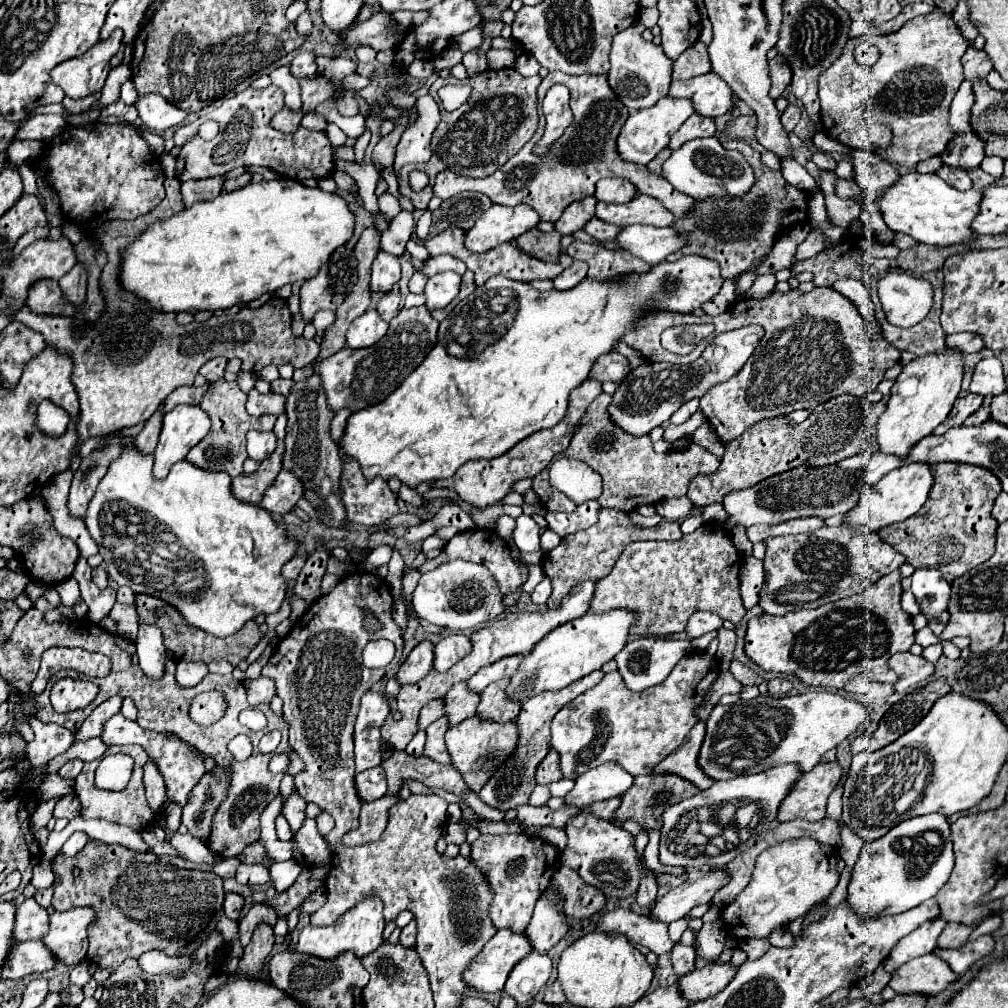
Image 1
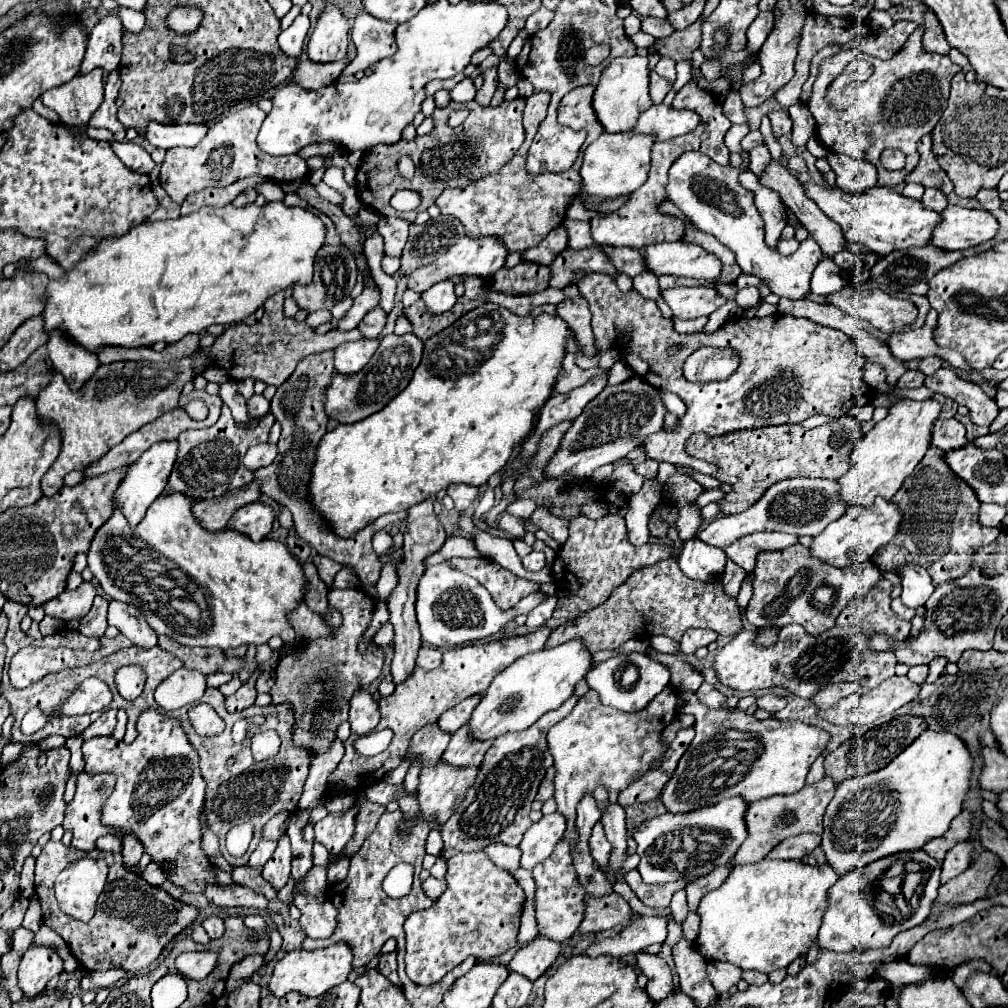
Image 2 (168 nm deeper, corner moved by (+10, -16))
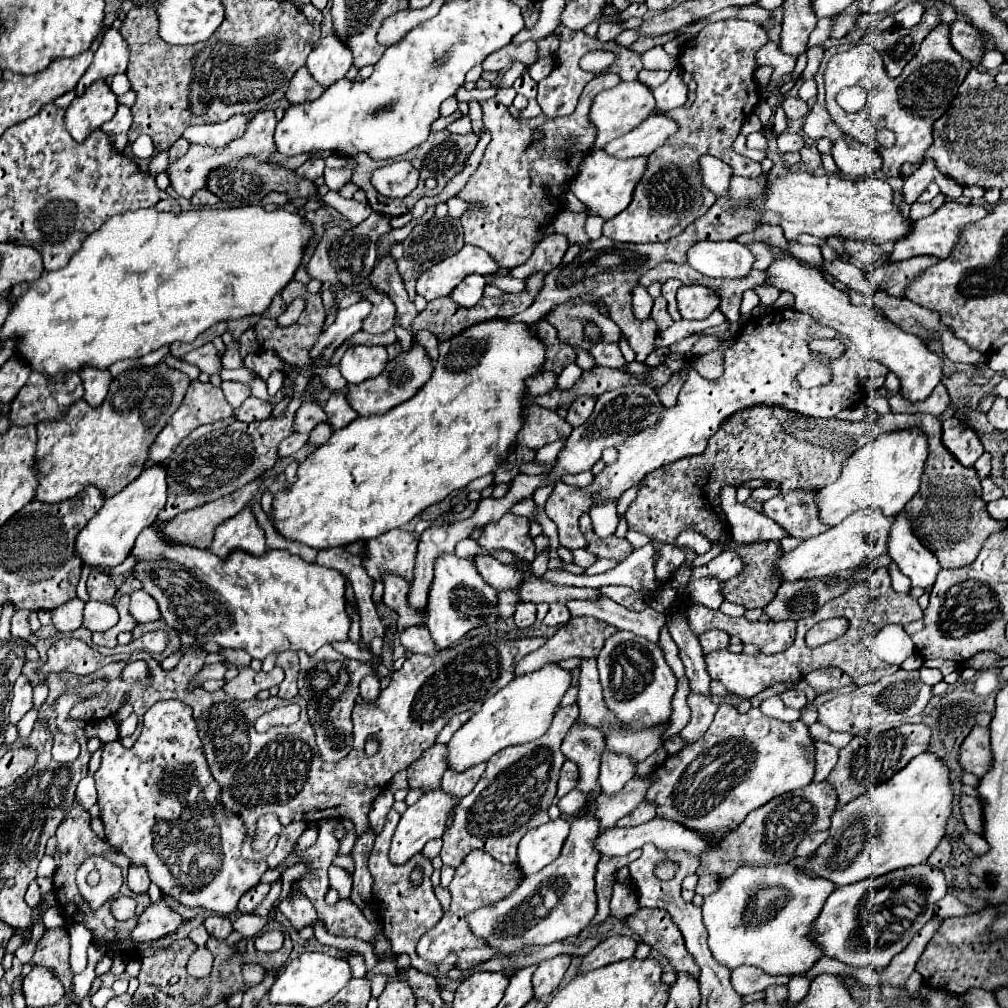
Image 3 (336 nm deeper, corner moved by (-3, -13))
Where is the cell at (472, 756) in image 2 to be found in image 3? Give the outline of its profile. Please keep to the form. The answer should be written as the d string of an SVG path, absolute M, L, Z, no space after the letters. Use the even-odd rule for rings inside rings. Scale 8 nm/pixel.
M487 763L473 765L473 769L465 769L465 773L449 773L449 771L445 771L445 775L441 779L441 787L461 799L461 797L465 797L467 793L473 791L473 787L477 785L477 781L483 775L485 767L487 767Z

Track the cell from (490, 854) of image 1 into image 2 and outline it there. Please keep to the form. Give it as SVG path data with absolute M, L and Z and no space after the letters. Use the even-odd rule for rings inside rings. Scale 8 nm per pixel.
M472 852L472 854L456 854L448 862L448 872L444 876L448 888L446 892L424 912L414 912L408 916L404 930L406 930L406 974L416 984L436 984L446 972L450 972L454 966L464 962L468 956L474 956L478 960L482 958L494 958L498 954L504 954L512 946L516 946L518 936L518 918L522 902L526 900L524 890L518 886L518 882L502 868L498 868L484 852Z

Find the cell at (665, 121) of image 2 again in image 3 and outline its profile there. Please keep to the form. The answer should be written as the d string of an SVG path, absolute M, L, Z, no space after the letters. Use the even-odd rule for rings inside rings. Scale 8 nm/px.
M655 113L649 119L645 119L641 125L637 125L633 131L629 131L627 135L607 143L605 151L621 159L649 155L653 153L653 149L661 147L671 133L677 133L677 123L667 115Z

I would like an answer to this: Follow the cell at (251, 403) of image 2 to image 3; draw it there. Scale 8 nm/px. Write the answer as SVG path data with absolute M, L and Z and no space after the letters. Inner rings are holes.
M249 397L239 409L233 411L233 415L239 421L263 421L265 417L269 417L273 411L273 405L269 401L261 401L257 397Z

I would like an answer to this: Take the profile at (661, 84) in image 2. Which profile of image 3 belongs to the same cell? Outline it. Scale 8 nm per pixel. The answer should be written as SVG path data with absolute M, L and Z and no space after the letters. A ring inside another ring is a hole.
M641 69L641 73L637 75L637 79L645 85L649 85L651 89L655 89L657 85L665 83L669 77L669 71L647 71L647 69Z

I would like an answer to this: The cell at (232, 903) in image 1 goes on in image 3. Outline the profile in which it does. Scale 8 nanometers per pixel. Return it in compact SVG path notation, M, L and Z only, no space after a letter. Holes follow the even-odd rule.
M211 915L211 917L205 919L203 925L207 927L209 935L215 937L215 939L227 939L233 933L231 919L229 917L223 917L223 915Z

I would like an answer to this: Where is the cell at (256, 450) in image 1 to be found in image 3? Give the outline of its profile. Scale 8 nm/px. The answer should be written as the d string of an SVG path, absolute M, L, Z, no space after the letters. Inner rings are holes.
M301 433L289 435L285 441L281 441L281 445L279 445L279 449L277 449L277 455L279 455L279 457L293 455L297 449L301 449L301 447L307 443L307 437L309 437L309 435L301 435Z

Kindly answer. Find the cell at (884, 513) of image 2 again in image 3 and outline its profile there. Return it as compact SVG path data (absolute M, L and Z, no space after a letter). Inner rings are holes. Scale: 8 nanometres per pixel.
M865 509L849 515L845 521L841 521L837 527L827 529L825 533L803 541L797 549L785 553L777 565L775 571L783 575L783 581L795 581L795 579L811 579L811 577L827 577L835 575L845 569L859 567L865 559L877 557L887 553L889 545L889 529L893 525L895 517L885 517L881 509Z

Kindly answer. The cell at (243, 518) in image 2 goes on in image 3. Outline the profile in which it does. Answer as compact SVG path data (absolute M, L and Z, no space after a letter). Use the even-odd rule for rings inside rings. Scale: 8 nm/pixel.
M251 505L215 529L215 537L209 549L219 557L229 555L233 549L241 549L251 555L265 553L265 531L259 527Z

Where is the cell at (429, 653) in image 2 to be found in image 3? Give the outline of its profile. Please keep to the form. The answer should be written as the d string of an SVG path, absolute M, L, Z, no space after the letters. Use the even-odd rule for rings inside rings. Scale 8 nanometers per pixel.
M409 627L401 633L401 645L411 653L423 653L423 655L437 655L437 647L433 645L433 639L429 635L427 627Z

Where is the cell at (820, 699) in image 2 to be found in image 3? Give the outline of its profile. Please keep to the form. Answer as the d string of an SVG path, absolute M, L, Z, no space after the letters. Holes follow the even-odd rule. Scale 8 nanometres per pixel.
M821 667L817 671L811 671L805 681L817 691L817 693L831 693L831 691L837 691L837 689L843 689L843 687L849 687L853 685L851 677L845 675L843 671L835 669L835 667Z

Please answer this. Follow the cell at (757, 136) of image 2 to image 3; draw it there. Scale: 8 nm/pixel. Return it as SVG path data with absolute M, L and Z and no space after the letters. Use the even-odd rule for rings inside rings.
M781 133L777 137L777 145L783 153L787 151L799 151L803 147L803 139L799 135L793 135L793 133Z

